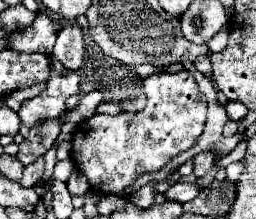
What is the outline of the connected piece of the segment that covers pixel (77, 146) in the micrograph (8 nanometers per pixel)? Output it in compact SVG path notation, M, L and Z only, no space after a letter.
M178 72L178 74L152 74L144 80L146 92L146 108L140 112L124 112L118 116L96 114L84 120L84 128L78 128L74 134L74 150L72 158L76 168L88 178L88 184L94 192L102 194L120 194L130 188L140 176L154 174L162 170L174 156L194 146L198 136L204 130L206 122L206 96L200 92L192 72Z

